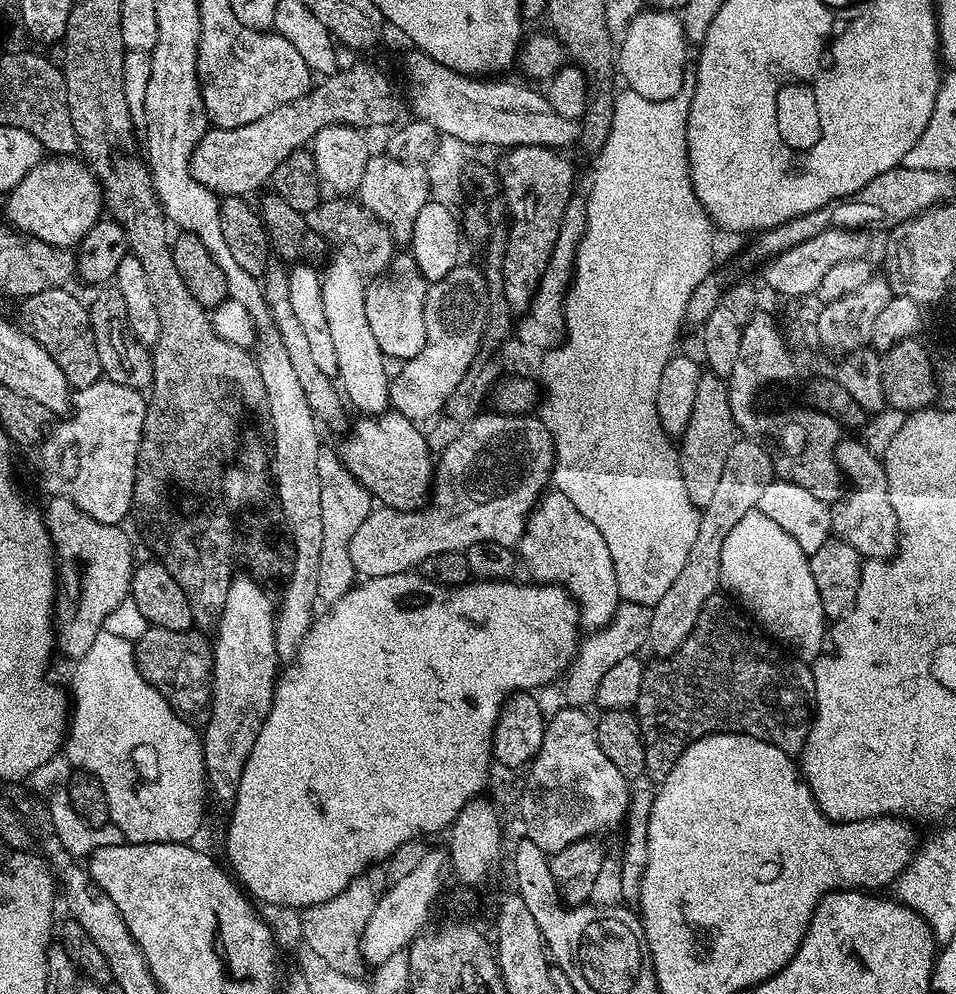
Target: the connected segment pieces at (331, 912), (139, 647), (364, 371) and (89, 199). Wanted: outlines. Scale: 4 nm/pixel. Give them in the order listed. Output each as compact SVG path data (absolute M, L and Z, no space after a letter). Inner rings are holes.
M365 878L351 880L346 890L334 898L330 898L321 904L315 904L309 908L303 909L300 916L300 940L326 966L334 966L347 976L359 977L360 971L366 968L366 961L363 952L360 951L360 943L364 937L366 924L370 922L370 914L374 914L374 906L378 899L378 892L372 889L372 884Z
M149 626L145 633L134 642L134 651L136 653L136 665L138 666L138 674L142 674L142 678L146 678L146 682L150 686L154 686L158 690L158 694L162 694L162 698L166 698L166 702L170 702L170 706L174 709L181 718L192 722L195 721L195 716L203 717L209 711L212 702L212 650L213 645L210 643L203 631L189 630L183 632L182 630L166 630L165 628L154 628Z
M340 256L337 260L330 261L328 269L323 269L320 285L322 310L326 310L330 339L334 342L334 354L338 357L336 376L347 403L351 407L353 404L364 416L378 416L382 412L389 411L390 372L384 369L384 364L386 365L384 351L378 346L378 338L374 338L374 330L370 330L372 317L364 301L366 280L355 259L348 257L347 260L346 257Z
M72 154L45 158L38 166L34 166L34 170L24 175L22 182L18 182L11 192L7 193L8 205L4 208L5 214L8 215L7 223L16 231L24 233L25 237L41 240L55 248L75 249L82 237L102 219L102 213L105 211L104 189L101 188L100 181L83 159L75 160L76 158Z

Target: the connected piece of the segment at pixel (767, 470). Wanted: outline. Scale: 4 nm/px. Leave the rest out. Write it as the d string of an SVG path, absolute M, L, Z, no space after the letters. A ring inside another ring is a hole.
M740 438L737 439L734 446L730 446L730 454L726 454L726 466L722 466L722 479L719 480L716 487L710 506L706 506L700 514L700 525L698 526L698 538L694 538L694 546L690 546L690 554L686 558L686 566L682 566L682 574L678 574L678 578L674 578L673 584L670 586L670 590L666 590L666 594L662 594L662 598L658 598L656 604L651 605L652 618L650 620L650 634L648 635L649 649L653 649L660 658L667 658L672 656L673 653L680 648L682 642L689 636L690 630L694 630L694 622L698 622L698 614L702 610L702 606L706 606L706 602L712 596L717 595L718 589L721 587L720 583L720 567L722 566L722 542L726 542L726 534L730 534L730 530L734 530L734 526L738 526L738 522L742 522L742 518L746 518L748 512L753 511L759 505L762 498L762 490L766 490L766 486L772 483L774 479L774 465L772 463L772 454L767 447L763 448L763 443L757 442L752 438Z

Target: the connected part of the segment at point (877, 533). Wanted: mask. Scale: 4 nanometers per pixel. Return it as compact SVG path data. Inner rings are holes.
M844 438L836 445L834 464L844 471L849 484L848 493L831 505L835 539L845 540L860 552L861 557L869 560L887 560L894 556L898 539L896 515L894 506L890 506L888 475L884 472L881 457L877 453L875 456L866 445Z

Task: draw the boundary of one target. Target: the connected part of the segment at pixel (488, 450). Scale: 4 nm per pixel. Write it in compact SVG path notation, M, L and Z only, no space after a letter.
M495 410L484 414L473 417L458 438L439 453L428 508L398 512L395 508L380 506L354 530L348 542L348 554L357 574L371 578L410 572L419 569L421 562L434 554L464 552L478 542L498 542L507 548L519 545L528 516L540 503L552 479L552 463L556 460L552 435L532 414L509 416Z

